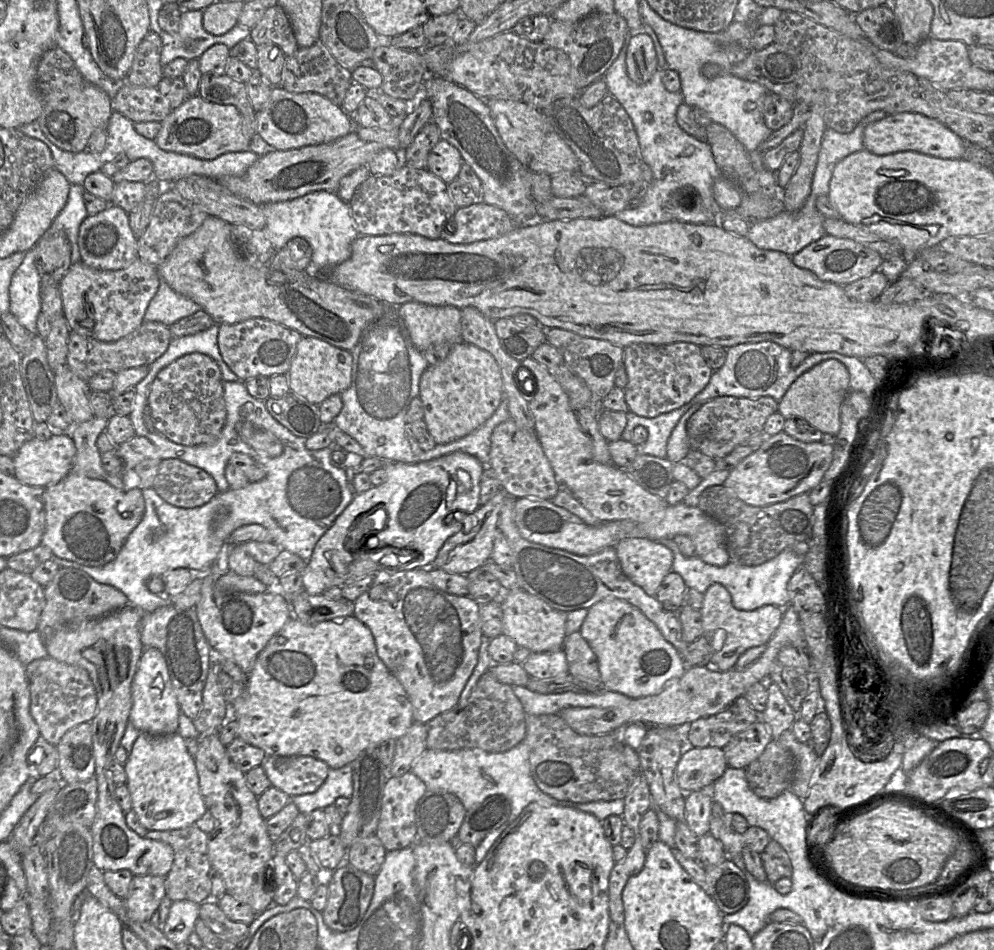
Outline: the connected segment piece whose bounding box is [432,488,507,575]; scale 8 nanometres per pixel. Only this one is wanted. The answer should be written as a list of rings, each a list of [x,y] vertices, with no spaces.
[[[500,488],[486,504],[480,505],[472,514],[468,514],[462,530],[449,537],[440,548],[432,568],[467,575],[488,562],[491,557],[495,535],[499,530],[499,514],[506,496],[507,493],[503,488]]]

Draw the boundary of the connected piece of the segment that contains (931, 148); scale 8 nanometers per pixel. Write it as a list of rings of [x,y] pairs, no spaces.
[[[902,112],[887,115],[870,123],[863,132],[864,149],[875,155],[888,155],[901,151],[915,151],[942,159],[961,159],[966,142],[939,121],[920,113]]]

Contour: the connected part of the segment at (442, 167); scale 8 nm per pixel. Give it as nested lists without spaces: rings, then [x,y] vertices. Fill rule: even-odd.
[[[441,138],[428,155],[427,170],[450,184],[458,177],[462,164],[458,149]]]

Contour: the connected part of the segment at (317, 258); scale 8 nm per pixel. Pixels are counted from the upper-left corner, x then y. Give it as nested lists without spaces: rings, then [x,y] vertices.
[[[314,191],[292,200],[266,203],[261,206],[266,218],[266,225],[262,230],[274,248],[282,249],[294,237],[306,239],[312,247],[310,270],[316,274],[328,273],[329,269],[349,259],[352,254],[352,243],[360,235],[351,215],[349,203],[344,202],[334,191]]]

